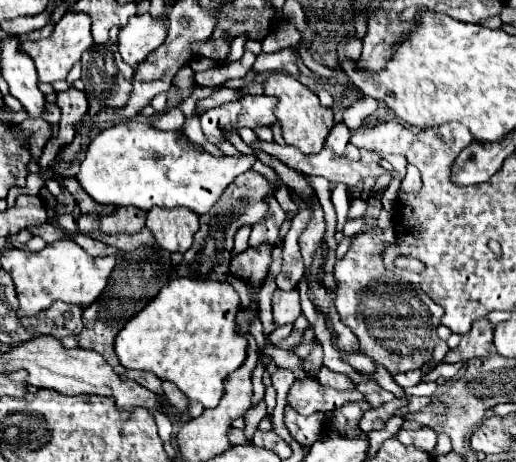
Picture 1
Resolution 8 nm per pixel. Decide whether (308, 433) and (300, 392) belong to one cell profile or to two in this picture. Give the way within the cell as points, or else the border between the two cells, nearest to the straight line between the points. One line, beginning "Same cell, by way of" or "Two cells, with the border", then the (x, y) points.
Two cells, with the border (288, 406), (291, 407), (292, 410), (298, 411), (301, 415), (304, 416), (314, 415), (315, 413), (325, 414)

